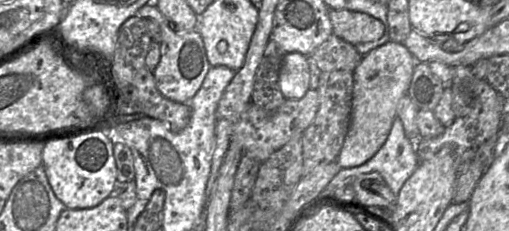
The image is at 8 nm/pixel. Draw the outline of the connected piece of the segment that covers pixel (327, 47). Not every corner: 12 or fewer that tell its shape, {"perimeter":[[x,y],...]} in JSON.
{"perimeter":[[334,33],[307,57],[322,72],[354,71],[363,58]]}

